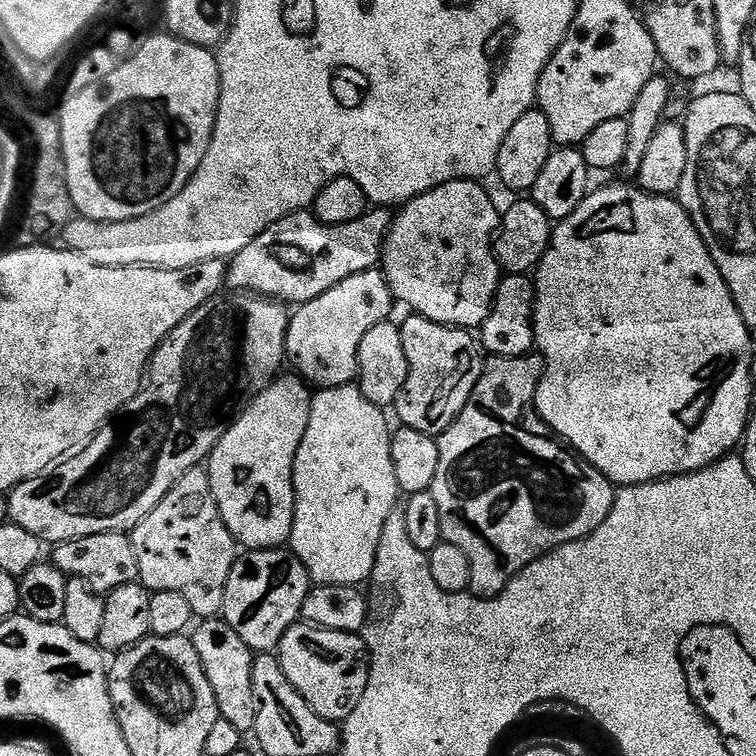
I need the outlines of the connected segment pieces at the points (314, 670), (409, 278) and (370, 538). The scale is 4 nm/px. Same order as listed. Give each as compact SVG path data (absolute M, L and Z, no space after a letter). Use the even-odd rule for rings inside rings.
M297 622L280 639L278 659L282 674L286 674L286 682L302 694L306 706L323 720L348 720L358 702L362 702L362 694L366 694L370 657L363 635Z
M475 180L446 182L429 192L418 194L395 213L392 229L384 240L382 271L392 297L408 307L409 313L430 318L451 328L479 329L492 309L496 291L502 279L502 269L496 260L494 237L502 219L490 193Z
M356 386L322 389L312 397L310 422L306 434L302 434L302 446L298 446L292 467L296 509L290 550L306 566L313 585L355 588L363 585L363 580L371 581L382 526L386 526L386 518L390 518L402 500L398 478L394 478L394 462L390 458L393 429L388 428L384 415L385 409L369 402Z

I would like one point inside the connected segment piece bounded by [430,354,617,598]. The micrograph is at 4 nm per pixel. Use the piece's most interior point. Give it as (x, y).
(509, 490)

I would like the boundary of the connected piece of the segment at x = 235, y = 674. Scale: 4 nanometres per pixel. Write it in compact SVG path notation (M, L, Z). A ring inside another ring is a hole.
M223 618L200 620L195 625L190 638L194 642L194 650L198 650L202 670L206 670L210 690L214 690L220 719L238 726L241 734L251 733L256 727L258 707L254 694L254 666L252 665L254 653L252 649L246 646L246 642L242 642L242 638L238 638L238 634L234 634L232 627Z

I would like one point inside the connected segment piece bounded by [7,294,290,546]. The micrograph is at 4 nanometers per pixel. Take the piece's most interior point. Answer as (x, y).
(194, 389)

